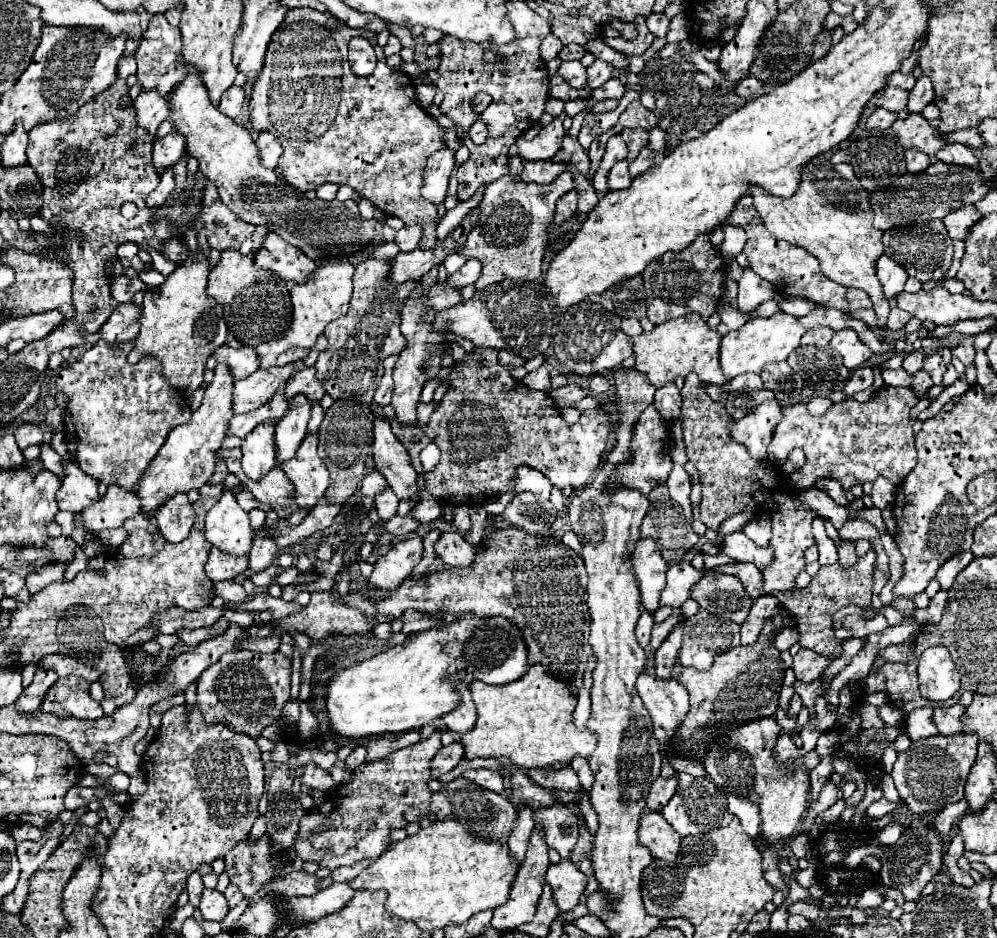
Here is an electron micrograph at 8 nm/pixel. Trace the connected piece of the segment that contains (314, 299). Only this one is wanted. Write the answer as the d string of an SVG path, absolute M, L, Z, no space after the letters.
M347 258L323 260L321 268L315 270L315 276L307 284L297 284L291 290L293 316L291 316L289 328L281 336L275 336L273 340L263 342L255 348L261 358L261 368L265 368L265 370L273 368L277 362L277 356L289 348L295 348L295 346L297 348L313 348L317 342L317 336L321 336L325 332L325 326L329 322L337 320L339 316L347 314L351 292L353 292L353 284L351 284L353 272L355 272L355 268L351 266L351 262Z

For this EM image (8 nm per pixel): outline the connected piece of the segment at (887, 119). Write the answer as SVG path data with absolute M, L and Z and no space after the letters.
M877 108L871 114L871 118L867 120L867 128L889 128L895 120L897 120L897 114L893 114L889 110L883 110L883 108Z

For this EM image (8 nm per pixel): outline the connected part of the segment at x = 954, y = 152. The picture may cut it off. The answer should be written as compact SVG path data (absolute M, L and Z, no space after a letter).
M945 144L937 152L937 160L949 162L949 164L969 164L969 166L977 164L975 154L965 144Z

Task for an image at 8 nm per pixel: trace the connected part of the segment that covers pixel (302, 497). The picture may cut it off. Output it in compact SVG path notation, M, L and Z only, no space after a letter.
M307 436L295 454L295 460L283 464L283 472L295 486L295 504L311 510L329 486L329 472L317 454L317 436Z

